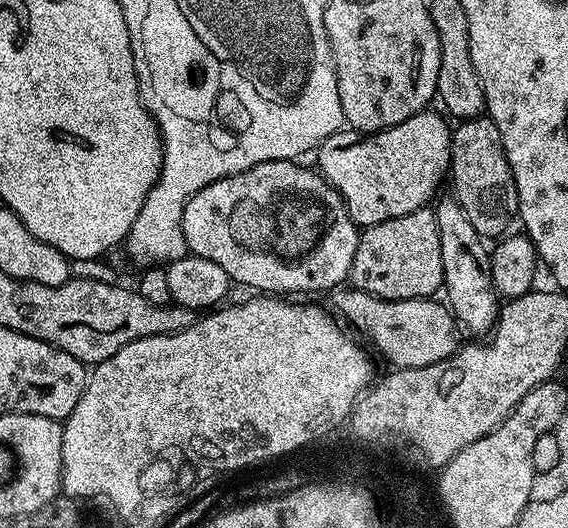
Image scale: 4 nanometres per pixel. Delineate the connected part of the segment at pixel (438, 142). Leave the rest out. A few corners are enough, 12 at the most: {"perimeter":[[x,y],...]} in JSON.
{"perimeter":[[442,112],[319,144],[366,227],[424,208],[451,167]]}

